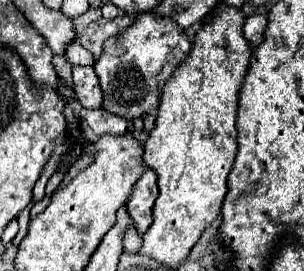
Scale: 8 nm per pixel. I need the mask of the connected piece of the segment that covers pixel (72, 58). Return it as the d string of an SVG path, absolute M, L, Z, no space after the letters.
M76 40L70 44L68 54L66 54L66 60L68 60L72 66L92 66L92 64L94 64L92 52L84 50Z

